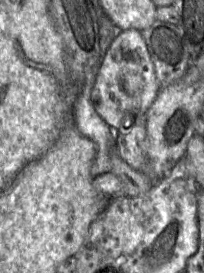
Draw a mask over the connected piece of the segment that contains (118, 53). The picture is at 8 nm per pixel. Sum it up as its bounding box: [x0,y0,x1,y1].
[91,29,160,136]

